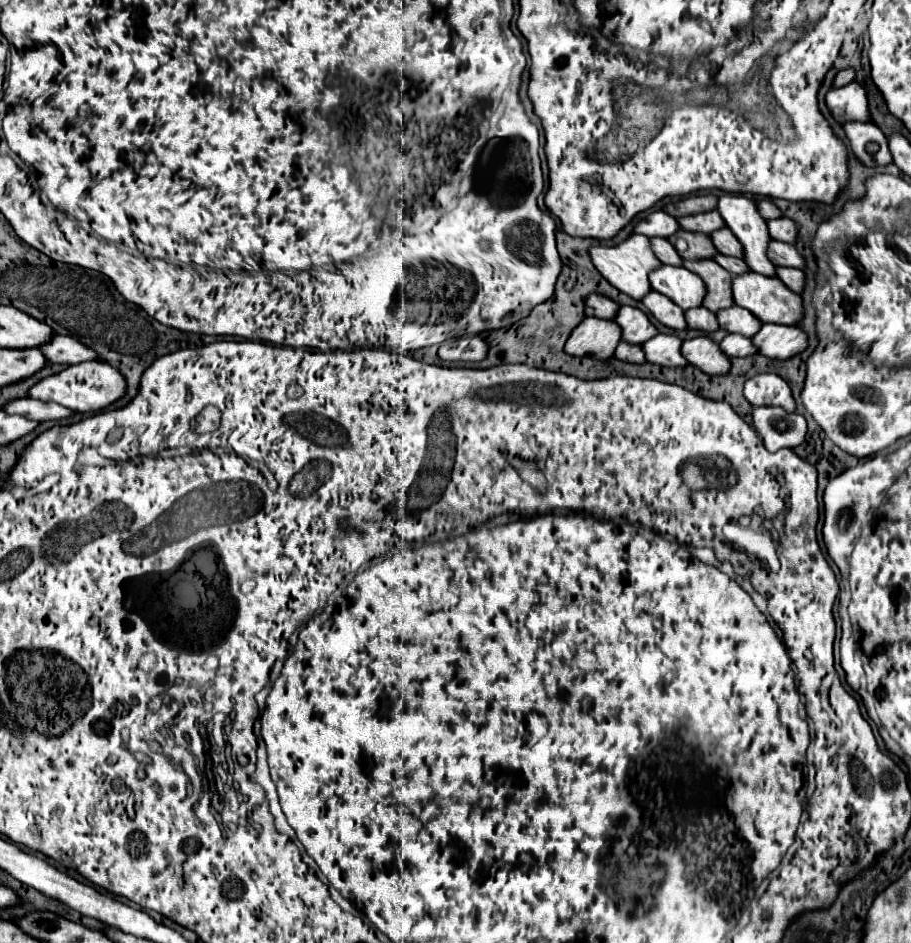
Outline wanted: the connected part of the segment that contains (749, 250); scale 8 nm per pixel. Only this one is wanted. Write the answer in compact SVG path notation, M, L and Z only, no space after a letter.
M723 193L719 197L717 211L725 219L727 227L741 241L745 249L745 263L765 277L775 277L777 267L769 263L767 257L767 245L771 241L771 235L767 231L767 221L757 211L755 201L745 195Z

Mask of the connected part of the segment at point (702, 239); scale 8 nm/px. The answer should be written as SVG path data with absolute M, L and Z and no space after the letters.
M679 231L677 235L669 237L671 243L675 243L675 239L683 239L687 243L687 249L683 251L683 259L691 259L691 261L699 261L699 259L713 259L719 251L715 249L713 241L709 235L701 235L701 233L689 233L689 231Z

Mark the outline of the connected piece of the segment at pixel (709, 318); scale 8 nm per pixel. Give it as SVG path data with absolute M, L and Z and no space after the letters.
M697 307L697 309L687 311L685 319L687 319L691 329L699 329L699 331L705 331L705 333L711 333L711 331L719 329L717 317L709 309L705 309L705 307Z

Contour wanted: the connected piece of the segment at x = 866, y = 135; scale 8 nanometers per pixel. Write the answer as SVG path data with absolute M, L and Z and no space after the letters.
M845 123L847 139L855 157L867 167L883 167L893 163L887 137L875 123Z

